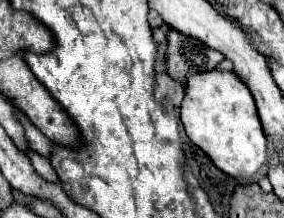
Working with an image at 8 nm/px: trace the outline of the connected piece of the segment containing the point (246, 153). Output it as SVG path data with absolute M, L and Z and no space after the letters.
M214 68L210 72L188 76L180 120L188 138L228 176L236 180L254 180L262 170L266 162L266 136L256 114L254 98L234 72Z

